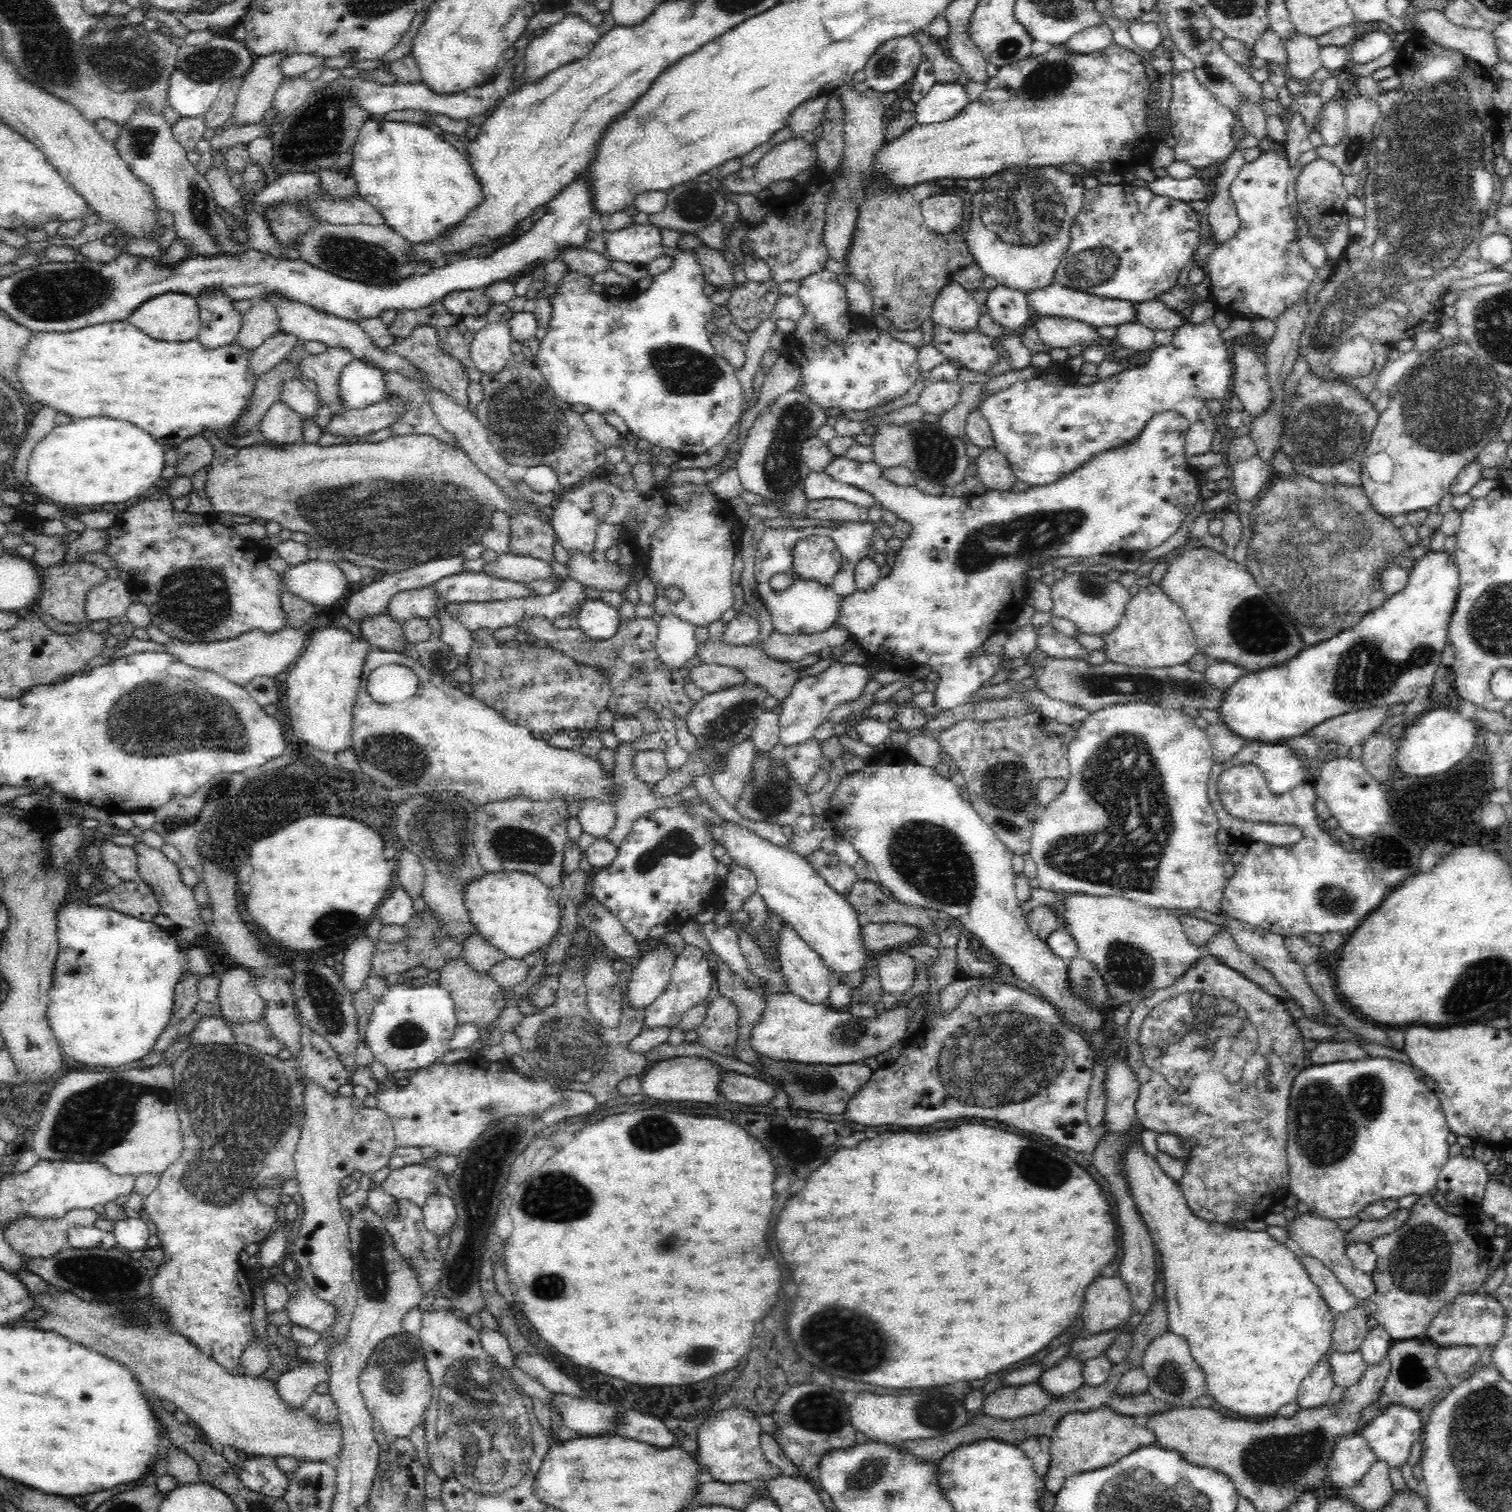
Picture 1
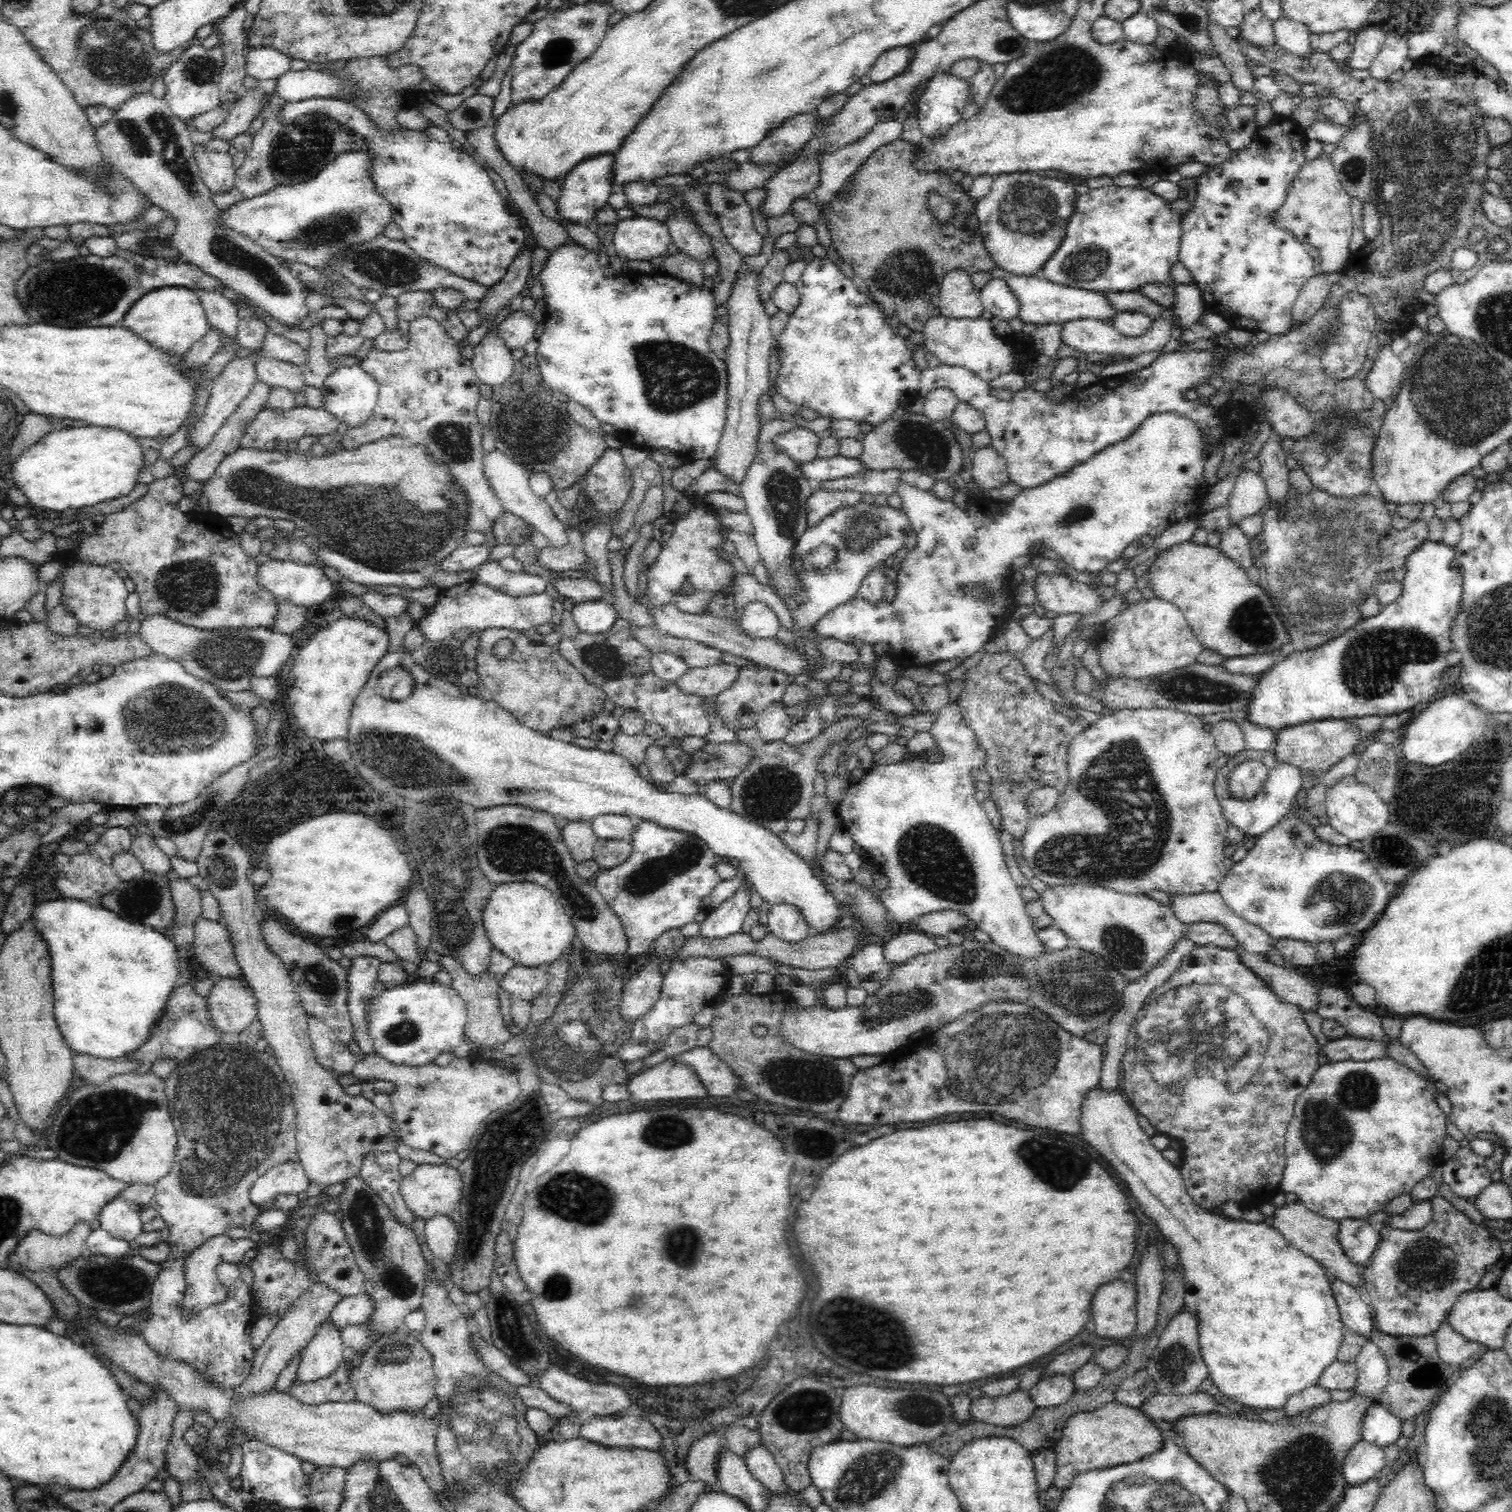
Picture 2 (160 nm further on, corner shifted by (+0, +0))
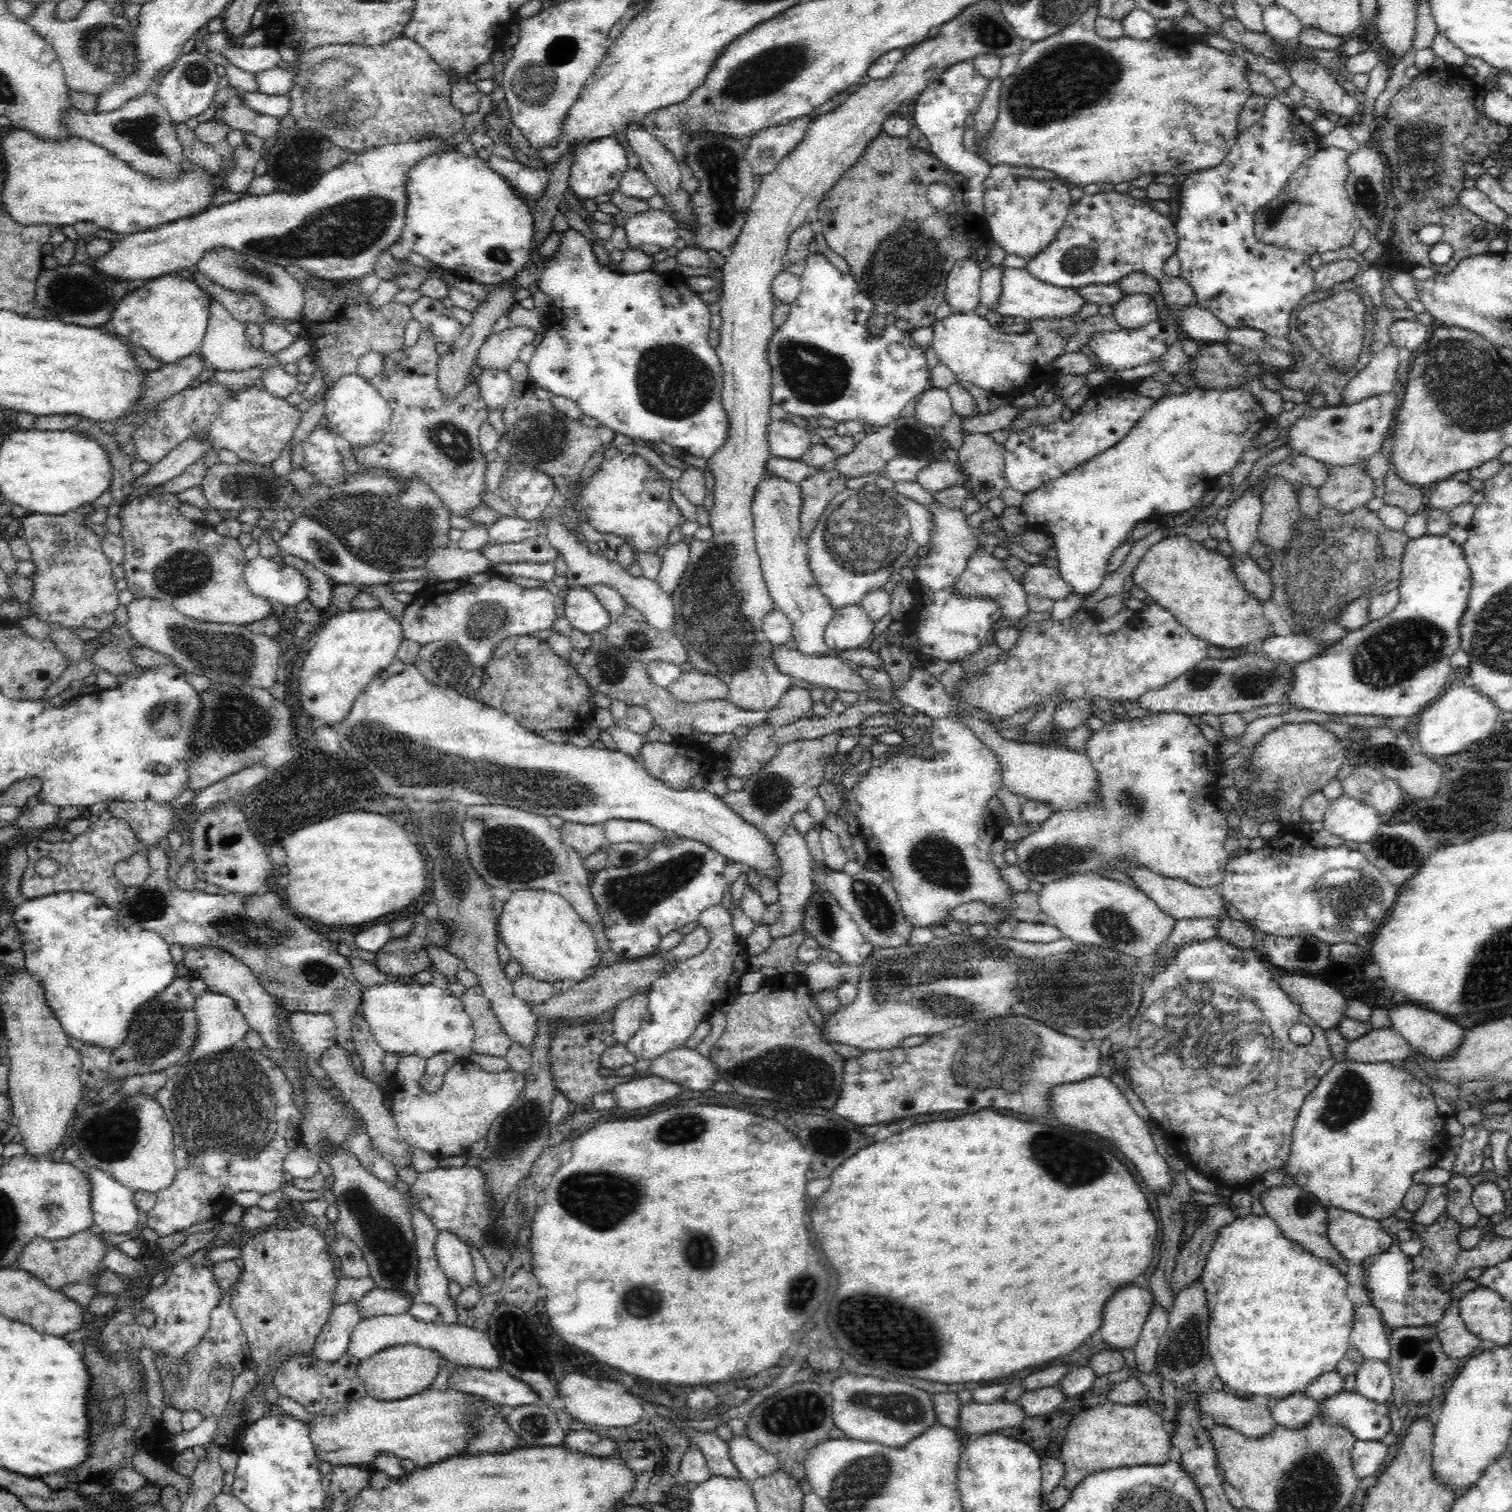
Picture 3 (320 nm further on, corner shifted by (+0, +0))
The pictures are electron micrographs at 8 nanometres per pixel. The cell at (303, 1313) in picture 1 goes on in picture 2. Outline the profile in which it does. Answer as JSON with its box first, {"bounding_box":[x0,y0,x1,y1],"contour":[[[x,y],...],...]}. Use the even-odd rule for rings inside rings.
{"bounding_box":[327,1290,373,1328],"contour":[[[364,1290],[358,1295],[344,1297],[340,1301],[327,1320],[331,1320],[338,1328],[348,1325],[364,1323],[373,1315],[373,1300]]]}

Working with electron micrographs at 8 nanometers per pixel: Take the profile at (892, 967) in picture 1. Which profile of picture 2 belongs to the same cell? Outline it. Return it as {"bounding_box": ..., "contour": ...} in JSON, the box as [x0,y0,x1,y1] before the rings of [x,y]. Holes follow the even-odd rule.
{"bounding_box":[883,931,937,968],"contour":[[[919,931],[896,935],[883,946],[885,963],[890,968],[901,966],[914,956],[933,952],[937,948],[934,938]]]}

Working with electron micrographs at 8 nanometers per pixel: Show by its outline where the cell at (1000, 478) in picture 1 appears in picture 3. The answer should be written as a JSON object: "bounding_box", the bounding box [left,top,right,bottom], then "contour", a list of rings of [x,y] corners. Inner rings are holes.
{"bounding_box":[958,433,1009,505],"contour":[[[964,433],[961,446],[958,450],[959,466],[963,470],[971,497],[982,505],[993,498],[1000,497],[1001,493],[1009,487],[1003,472],[1005,468],[1003,445],[996,443],[989,434]]]}

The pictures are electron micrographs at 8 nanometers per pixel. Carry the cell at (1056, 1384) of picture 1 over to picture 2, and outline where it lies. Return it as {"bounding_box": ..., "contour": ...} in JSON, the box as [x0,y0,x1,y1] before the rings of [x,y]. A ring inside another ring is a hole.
{"bounding_box":[1027,1374,1075,1410],"contour":[[[1055,1374],[1052,1377],[1040,1379],[1027,1391],[1038,1410],[1054,1407],[1065,1403],[1075,1391],[1070,1376]]]}

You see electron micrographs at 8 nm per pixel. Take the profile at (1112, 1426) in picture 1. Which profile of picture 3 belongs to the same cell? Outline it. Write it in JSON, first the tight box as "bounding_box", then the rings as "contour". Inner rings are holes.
{"bounding_box":[1059,1401,1171,1491],"contour":[[[1110,1401],[1100,1403],[1092,1410],[1074,1414],[1069,1422],[1067,1431],[1064,1432],[1065,1440],[1061,1445],[1061,1456],[1059,1459],[1064,1463],[1065,1476],[1062,1486],[1071,1491],[1084,1480],[1084,1476],[1092,1472],[1100,1472],[1104,1468],[1124,1468],[1132,1464],[1154,1464],[1163,1465],[1170,1461],[1171,1436],[1163,1430],[1163,1420],[1146,1403],[1140,1405],[1123,1405]]]}

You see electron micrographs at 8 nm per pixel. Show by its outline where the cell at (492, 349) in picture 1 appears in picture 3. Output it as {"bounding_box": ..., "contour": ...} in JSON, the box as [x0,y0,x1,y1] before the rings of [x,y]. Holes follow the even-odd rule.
{"bounding_box":[479,369,513,414],"contour":[[[486,369],[480,374],[479,391],[483,396],[484,405],[489,411],[498,411],[503,414],[503,408],[511,395],[513,380],[507,371]]]}

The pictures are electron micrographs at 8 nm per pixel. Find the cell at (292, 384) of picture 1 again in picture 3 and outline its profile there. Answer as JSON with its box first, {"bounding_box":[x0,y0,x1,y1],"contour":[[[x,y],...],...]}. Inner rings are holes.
{"bounding_box":[200,298,279,371],"contour":[[[209,298],[208,324],[201,342],[200,353],[216,371],[241,371],[252,366],[262,371],[279,365],[279,360],[264,349],[257,349],[245,337],[245,323],[236,320],[231,312],[215,298]]]}

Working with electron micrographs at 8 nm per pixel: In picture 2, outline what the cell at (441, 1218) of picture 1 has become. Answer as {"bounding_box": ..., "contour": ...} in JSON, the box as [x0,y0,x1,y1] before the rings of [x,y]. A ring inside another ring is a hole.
{"bounding_box":[425,1216,457,1266],"contour":[[[434,1216],[425,1221],[425,1236],[434,1260],[443,1261],[448,1266],[456,1260],[457,1225],[448,1216]]]}

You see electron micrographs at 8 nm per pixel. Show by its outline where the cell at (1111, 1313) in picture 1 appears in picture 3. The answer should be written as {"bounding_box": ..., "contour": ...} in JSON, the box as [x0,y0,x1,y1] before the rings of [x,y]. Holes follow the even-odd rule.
{"bounding_box":[1100,1286,1155,1350],"contour":[[[1130,1286],[1116,1292],[1104,1306],[1100,1332],[1113,1350],[1134,1348],[1155,1300],[1151,1291]]]}

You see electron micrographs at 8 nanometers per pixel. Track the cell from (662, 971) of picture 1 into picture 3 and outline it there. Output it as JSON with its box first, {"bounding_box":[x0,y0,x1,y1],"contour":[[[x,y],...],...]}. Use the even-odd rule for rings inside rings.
{"bounding_box":[610,994,648,1046],"contour":[[[639,994],[616,1006],[614,1017],[610,1020],[613,1028],[612,1038],[616,1045],[626,1046],[631,1036],[636,1034],[647,1015],[648,1000],[647,996]]]}

